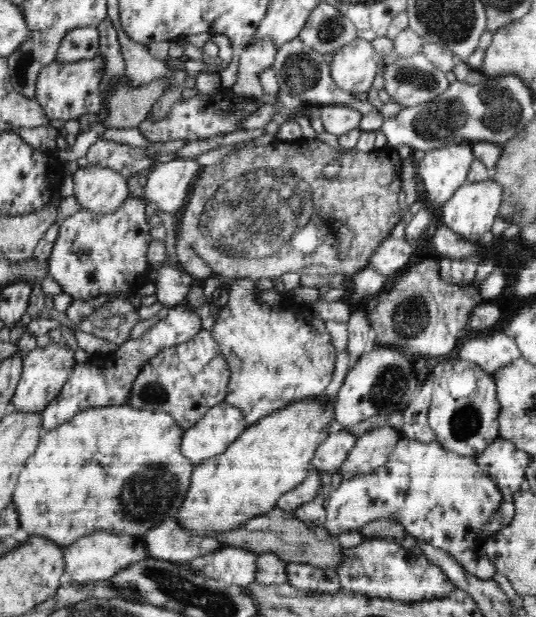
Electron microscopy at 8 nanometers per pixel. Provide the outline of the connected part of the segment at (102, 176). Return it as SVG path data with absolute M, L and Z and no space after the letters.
M88 164L72 176L73 195L82 209L112 213L130 196L126 179L110 168Z

